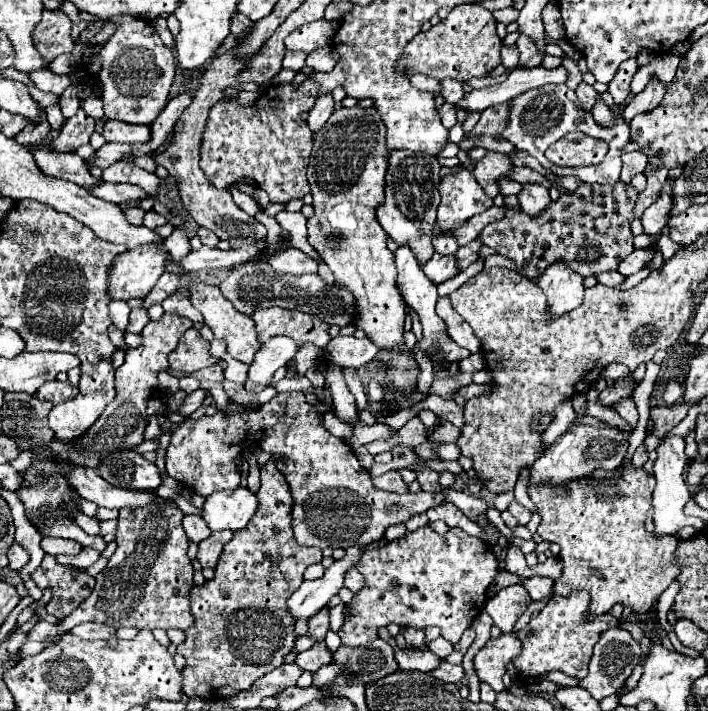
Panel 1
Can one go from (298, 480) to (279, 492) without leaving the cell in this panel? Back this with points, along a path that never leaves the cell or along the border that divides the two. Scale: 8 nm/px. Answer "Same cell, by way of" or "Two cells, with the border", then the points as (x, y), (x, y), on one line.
Two cells, with the border (277, 461), (277, 468), (285, 475), (285, 480), (288, 481), (293, 499), (291, 526), (294, 539), (301, 546), (322, 549)

